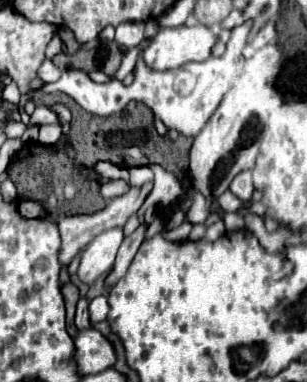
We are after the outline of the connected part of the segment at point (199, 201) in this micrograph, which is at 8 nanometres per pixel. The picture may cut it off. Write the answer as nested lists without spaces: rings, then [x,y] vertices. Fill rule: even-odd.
[[[195,191],[193,204],[186,213],[187,220],[192,224],[204,223],[209,215],[206,198],[199,192]]]

